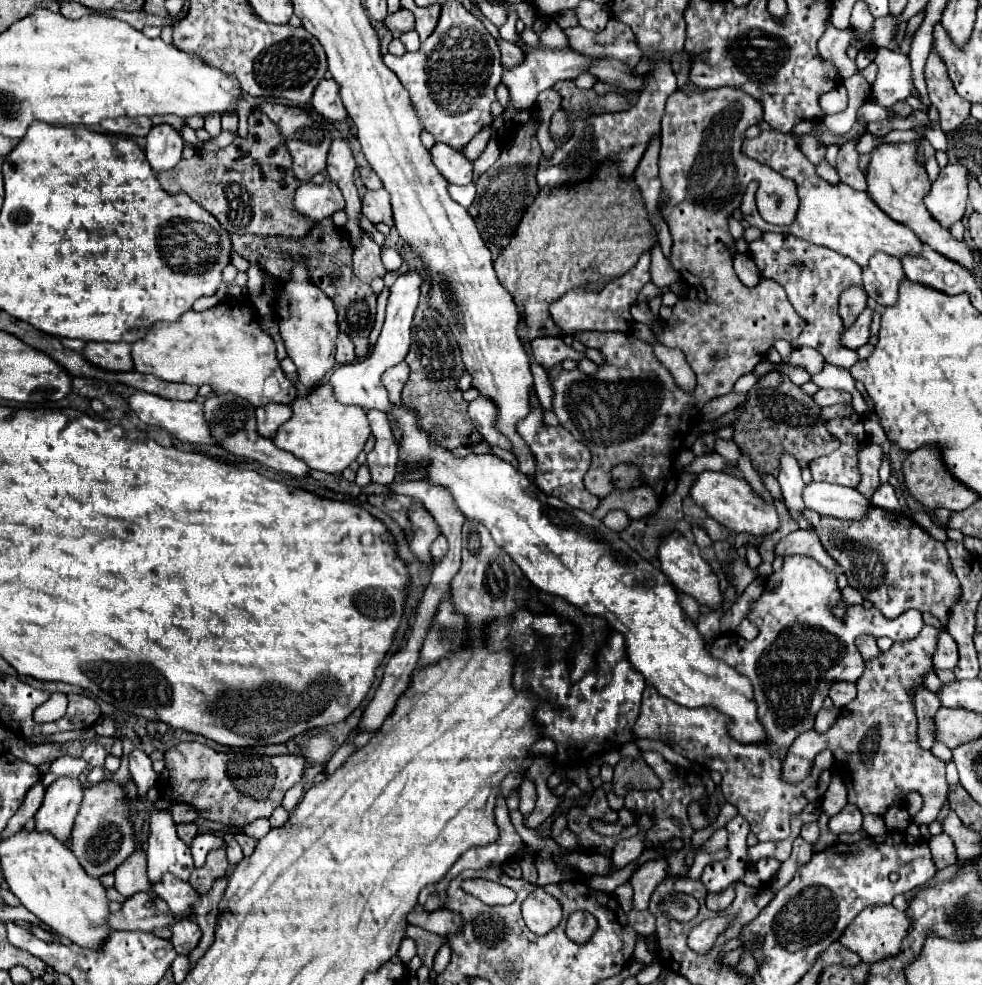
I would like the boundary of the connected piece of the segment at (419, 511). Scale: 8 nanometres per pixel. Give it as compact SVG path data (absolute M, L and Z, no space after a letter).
M414 505L408 511L408 519L412 523L412 537L410 537L410 549L414 553L414 557L424 563L424 565L432 565L432 557L430 557L430 545L432 541L442 533L440 525L434 521L434 517L422 507L422 505Z

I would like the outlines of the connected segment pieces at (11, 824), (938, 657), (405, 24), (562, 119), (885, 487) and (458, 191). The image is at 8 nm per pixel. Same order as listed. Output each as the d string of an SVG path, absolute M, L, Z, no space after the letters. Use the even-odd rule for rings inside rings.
M36 783L36 785L26 793L22 807L20 807L20 809L14 813L14 817L8 821L8 825L6 825L4 833L2 833L2 839L12 837L12 833L22 831L22 827L26 825L26 821L32 819L32 817L36 815L36 811L40 809L40 805L42 805L42 801L44 801L44 791L46 791L46 787L44 787L42 783Z
M940 633L940 641L934 653L934 667L936 669L954 669L958 663L958 647L950 633Z
M400 9L394 15L388 15L386 21L384 21L384 25L386 25L388 31L406 33L406 31L414 29L414 15L408 9Z
M556 111L552 115L552 123L550 123L550 137L556 141L556 139L562 139L566 137L570 131L570 119L568 119L568 113L566 111Z
M882 483L876 493L872 495L872 505L874 507L880 507L880 509L886 509L886 511L900 511L900 505L898 505L898 499L896 499L896 493L894 493L894 487L890 483Z
M450 183L450 195L454 197L454 201L458 201L462 207L470 207L472 205L472 201L474 201L474 197L476 197L476 187L474 187L474 183L468 183L468 185L452 185Z

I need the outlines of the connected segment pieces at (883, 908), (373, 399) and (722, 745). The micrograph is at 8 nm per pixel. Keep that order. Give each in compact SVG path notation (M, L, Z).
M876 905L876 907L866 907L858 917L852 921L852 925L844 931L840 937L840 943L852 949L862 957L864 963L872 965L872 961L880 961L882 957L894 957L894 953L900 951L902 939L906 937L906 929L910 927L910 917L906 913L898 911L892 905Z
M406 271L406 273L398 275L394 287L390 289L386 321L384 321L382 333L378 337L380 341L374 345L372 353L358 363L350 363L350 365L342 365L342 367L334 369L330 383L334 387L334 395L344 405L358 405L358 407L368 407L368 409L389 411L388 391L382 385L380 377L388 367L394 367L400 361L404 361L406 353L410 351L410 323L412 323L412 317L414 317L414 311L416 311L416 305L420 299L420 283L422 283L422 279L414 271Z
M788 555L784 557L784 565L778 573L772 573L766 579L766 587L762 597L752 605L748 619L760 629L760 635L754 641L746 641L742 637L728 637L722 635L714 641L714 645L710 647L712 657L726 661L728 665L732 665L738 673L746 675L752 685L754 685L754 695L756 695L756 703L758 703L758 717L760 723L764 725L766 733L768 733L768 741L766 743L758 743L758 745L742 745L738 741L734 741L728 735L728 719L718 713L712 707L698 707L698 709L688 709L682 707L662 695L658 695L658 691L654 691L654 687L646 687L644 695L642 695L642 711L640 717L634 725L634 735L638 739L658 739L662 743L666 743L668 747L672 747L676 753L680 753L682 757L694 761L704 759L710 769L716 769L722 775L722 793L726 797L728 803L732 803L740 815L744 815L750 821L752 833L758 837L758 841L782 841L790 835L790 815L800 813L808 803L820 799L826 789L828 783L832 779L832 757L830 759L816 759L808 777L800 783L786 783L782 779L782 757L786 757L792 741L810 731L814 727L814 717L820 711L822 701L828 695L830 683L834 681L858 681L858 677L864 671L864 659L858 653L854 639L858 635L874 635L878 637L890 637L892 641L910 641L914 639L920 629L924 627L922 623L922 613L910 609L906 613L902 613L896 619L886 619L878 609L864 609L862 605L850 607L846 611L846 615L842 619L836 619L832 615L832 603L838 599L838 585L836 585L836 571L828 571L824 569L820 563L816 563L812 557L806 555Z

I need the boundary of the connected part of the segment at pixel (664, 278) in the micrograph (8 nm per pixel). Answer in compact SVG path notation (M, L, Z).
M658 243L651 250L650 273L651 281L659 288L677 282L680 277L679 273L665 258Z

